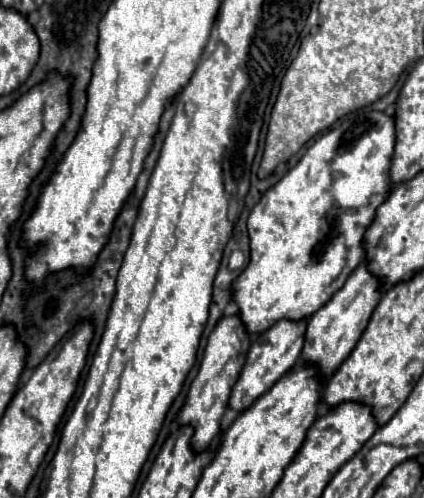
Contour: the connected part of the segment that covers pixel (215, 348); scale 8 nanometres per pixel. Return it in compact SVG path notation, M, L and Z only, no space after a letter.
M233 314L233 316L225 316L217 322L215 330L209 336L203 360L201 360L201 368L197 378L191 384L191 390L187 394L185 406L179 412L179 422L181 424L191 424L195 428L193 434L193 448L195 450L205 450L209 448L211 440L221 432L219 422L221 416L229 404L229 396L231 396L231 388L235 386L235 380L239 378L239 372L243 370L247 352L251 346L251 334L245 330L241 316Z

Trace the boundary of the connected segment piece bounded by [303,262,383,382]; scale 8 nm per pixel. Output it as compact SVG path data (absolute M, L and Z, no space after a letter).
M367 262L359 264L355 272L347 278L345 286L333 294L333 298L321 306L315 314L307 320L307 332L305 332L305 346L303 346L303 358L307 362L315 362L319 366L319 374L323 376L323 382L339 368L339 364L349 356L353 346L357 344L359 336L363 334L371 312L379 304L383 292L381 292L381 280L369 272Z

